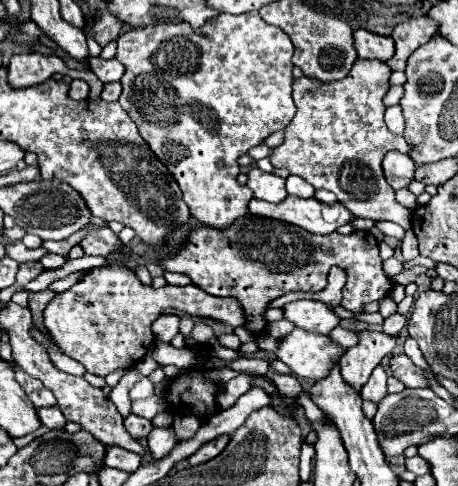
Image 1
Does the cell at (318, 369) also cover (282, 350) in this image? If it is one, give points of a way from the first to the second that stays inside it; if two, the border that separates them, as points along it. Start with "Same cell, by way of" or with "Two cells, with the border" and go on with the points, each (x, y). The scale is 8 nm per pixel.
Same cell, by way of (298, 353)

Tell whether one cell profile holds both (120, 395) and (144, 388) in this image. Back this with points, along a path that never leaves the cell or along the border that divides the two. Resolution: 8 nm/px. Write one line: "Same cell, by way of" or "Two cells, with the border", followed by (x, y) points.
Two cells, with the border (132, 401), (130, 399), (131, 388), (139, 381), (139, 378), (141, 377)

